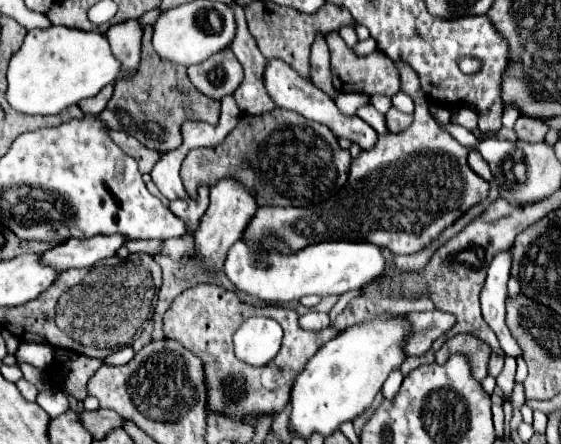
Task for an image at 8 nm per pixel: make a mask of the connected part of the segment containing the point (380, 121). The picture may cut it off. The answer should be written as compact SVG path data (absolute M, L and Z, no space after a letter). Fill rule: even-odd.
M364 105L362 109L358 109L358 117L364 119L378 135L390 133L390 131L388 131L388 125L386 125L386 117L384 117L382 113L378 113L372 105Z

